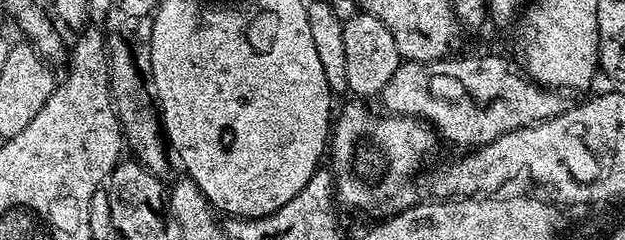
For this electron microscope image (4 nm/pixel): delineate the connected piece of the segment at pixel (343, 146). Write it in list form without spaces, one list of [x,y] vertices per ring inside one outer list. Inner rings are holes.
[[[350,101],[342,112],[337,112],[332,123],[328,140],[328,163],[336,176],[336,199],[343,208],[351,207],[354,211],[363,211],[366,215],[389,217],[399,211],[407,211],[409,207],[419,202],[418,170],[422,162],[430,155],[434,147],[436,132],[425,119],[412,115],[395,115],[381,113],[377,115],[365,107],[365,102]]]

